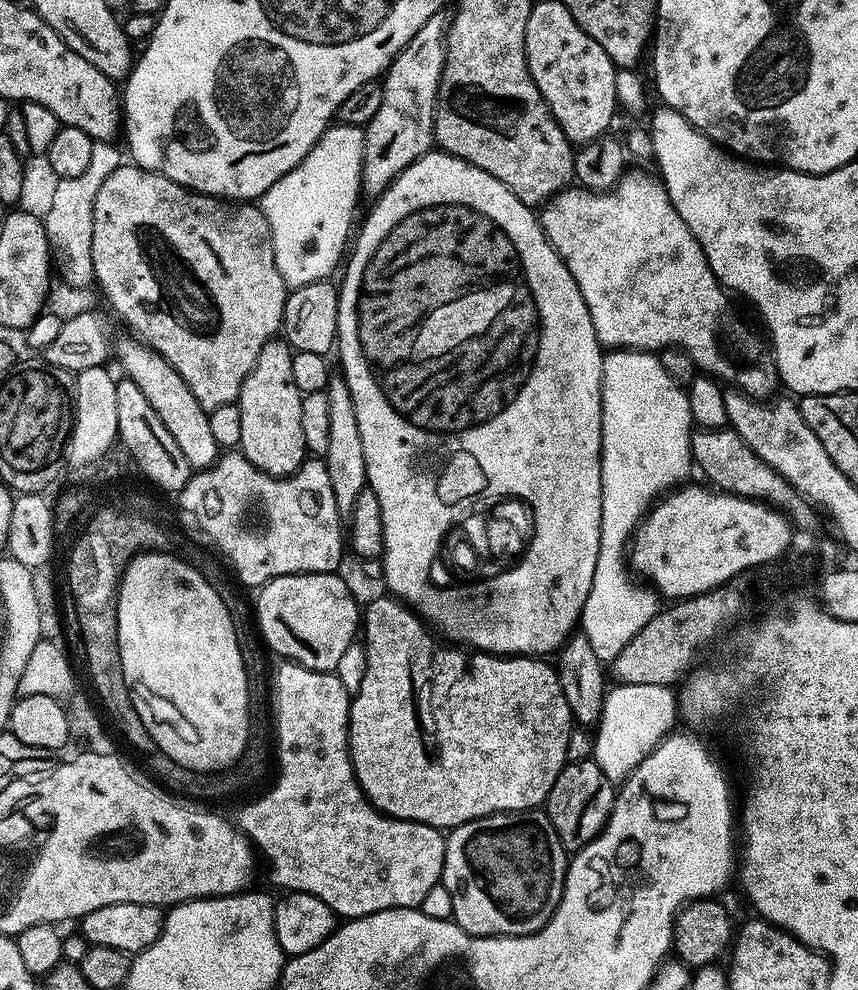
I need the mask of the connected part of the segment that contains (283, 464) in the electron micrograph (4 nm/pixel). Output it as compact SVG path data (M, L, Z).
M283 338L267 340L250 370L250 374L242 382L240 399L241 440L239 451L244 453L255 468L271 476L295 476L297 470L304 465L308 447L306 438L302 438L302 394L298 386L294 386L294 366L292 365L293 349Z

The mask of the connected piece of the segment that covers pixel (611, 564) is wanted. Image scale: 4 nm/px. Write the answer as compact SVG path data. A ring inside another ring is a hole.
M612 350L604 357L604 389L602 390L602 446L600 473L602 474L602 534L598 542L598 562L594 562L594 582L586 594L579 627L590 638L594 654L602 662L611 662L629 645L630 640L662 608L662 600L651 587L634 579L626 553L630 541L649 508L665 494L683 485L694 472L692 438L694 425L690 414L688 393L676 379L666 372L655 352Z

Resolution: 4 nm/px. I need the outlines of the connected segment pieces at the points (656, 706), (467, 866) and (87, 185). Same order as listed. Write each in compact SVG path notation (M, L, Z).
M617 683L613 687L604 693L600 723L594 728L596 745L592 748L592 736L588 733L591 731L573 730L568 743L568 759L587 760L593 756L606 778L613 782L623 782L664 741L665 736L677 727L678 696L666 685Z
M547 811L495 812L493 816L479 816L476 820L459 824L458 827L447 833L444 841L444 875L442 883L449 891L450 899L453 902L451 919L459 928L466 930L471 936L529 936L532 932L542 930L542 926L548 924L548 919L552 917L554 910L560 904L560 899L564 893L564 873L568 870L568 862L569 857L566 855L564 844L558 838Z
M93 141L93 153L86 171L75 178L60 178L50 211L43 218L48 247L53 261L58 262L63 282L74 290L84 290L95 283L93 274L93 208L102 183L122 163L117 145L109 141Z

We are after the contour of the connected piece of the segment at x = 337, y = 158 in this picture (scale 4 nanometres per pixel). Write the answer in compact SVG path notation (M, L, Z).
M336 122L325 130L322 138L318 138L301 164L294 166L294 170L266 190L262 211L272 231L274 262L289 289L327 280L333 275L331 272L335 270L340 255L346 252L353 231L356 199L362 196L360 175L363 161L363 127Z

